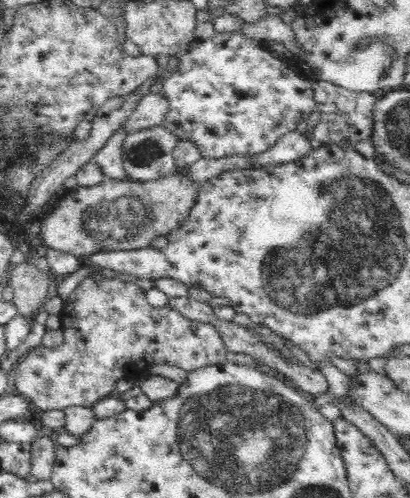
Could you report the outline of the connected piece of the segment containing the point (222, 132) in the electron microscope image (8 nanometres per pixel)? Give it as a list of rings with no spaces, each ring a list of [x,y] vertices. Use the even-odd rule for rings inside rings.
[[[241,30],[215,32],[201,42],[193,41],[187,54],[177,56],[177,70],[168,74],[163,88],[158,92],[168,104],[162,126],[178,140],[193,143],[201,158],[217,160],[233,155],[250,157],[265,152],[283,136],[296,132],[299,123],[307,122],[317,109],[312,81],[297,72],[297,58],[275,58],[273,52],[266,49],[269,46],[262,45]]]

